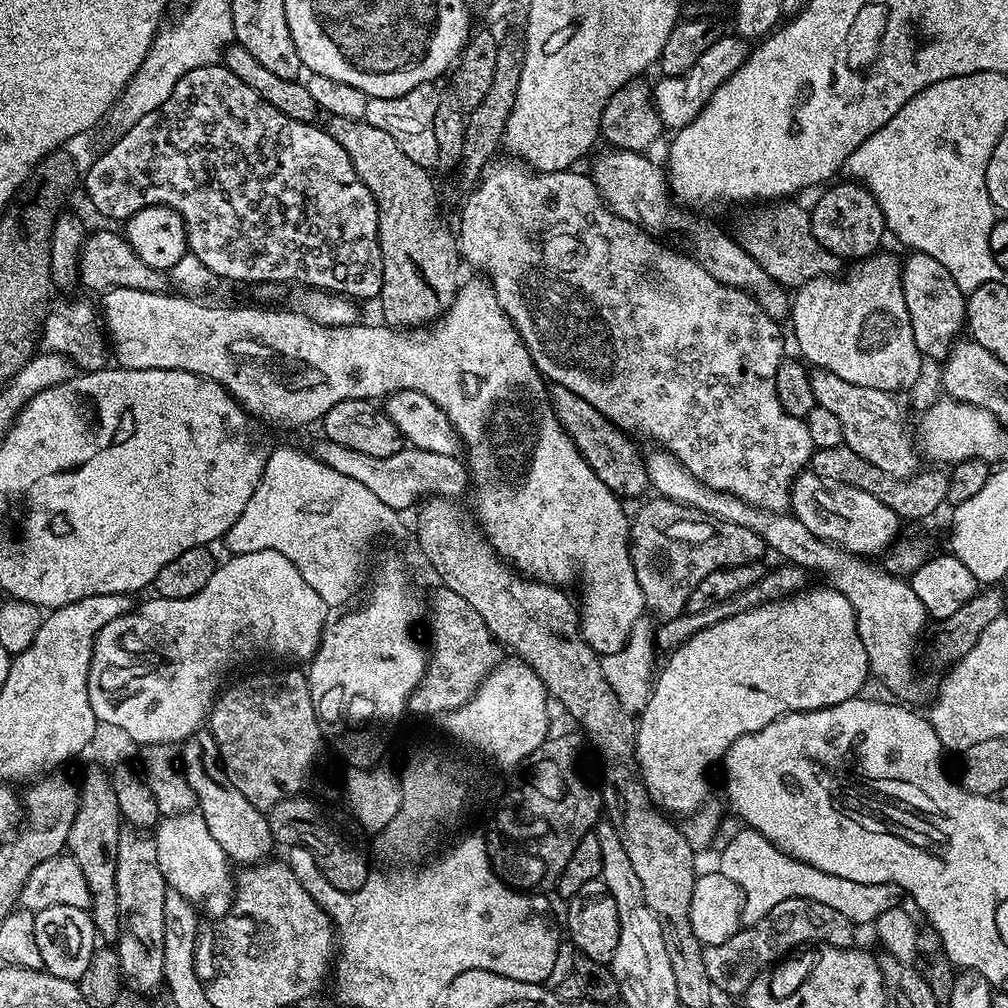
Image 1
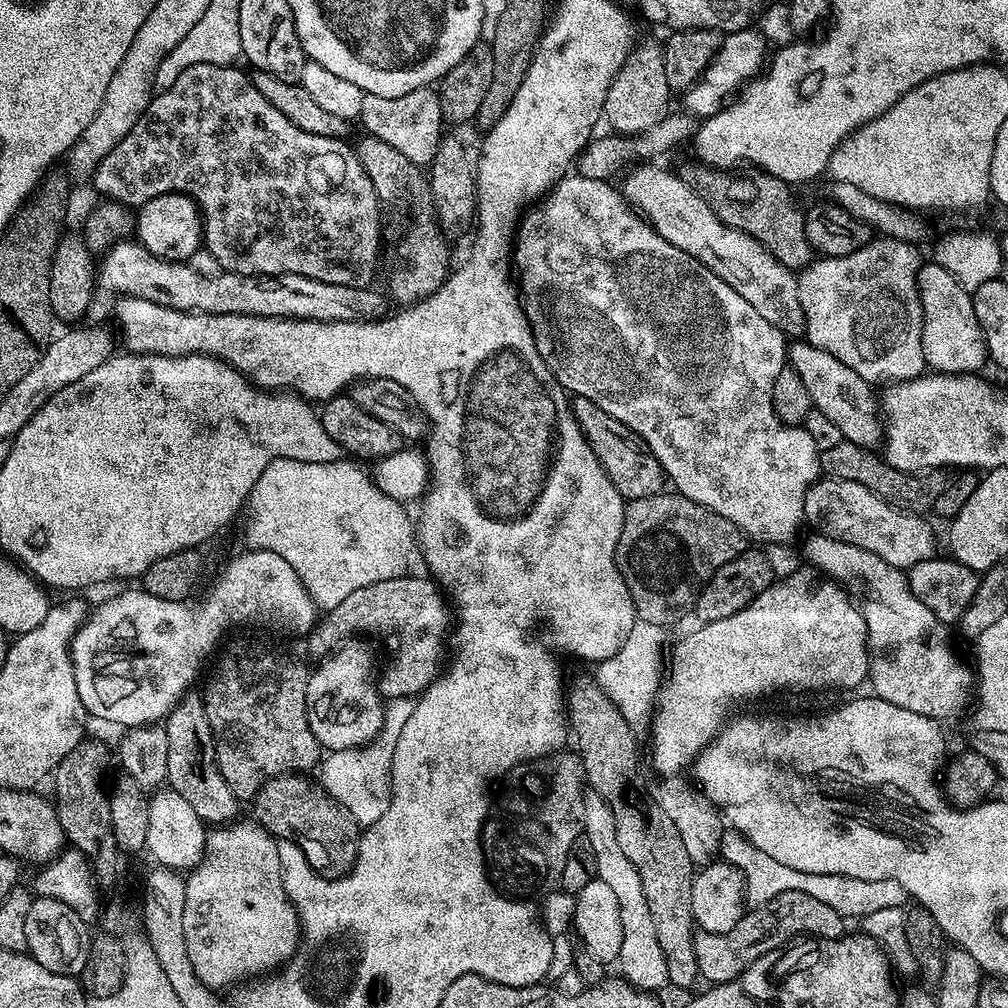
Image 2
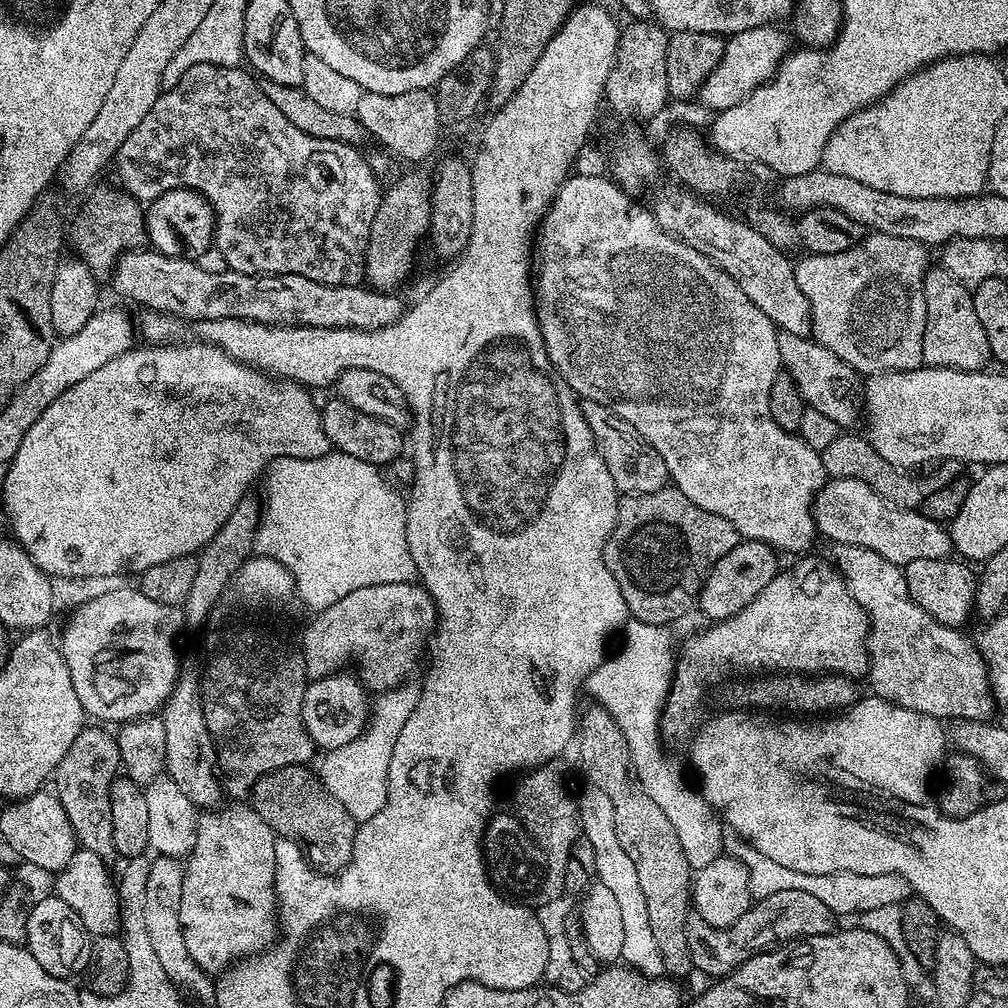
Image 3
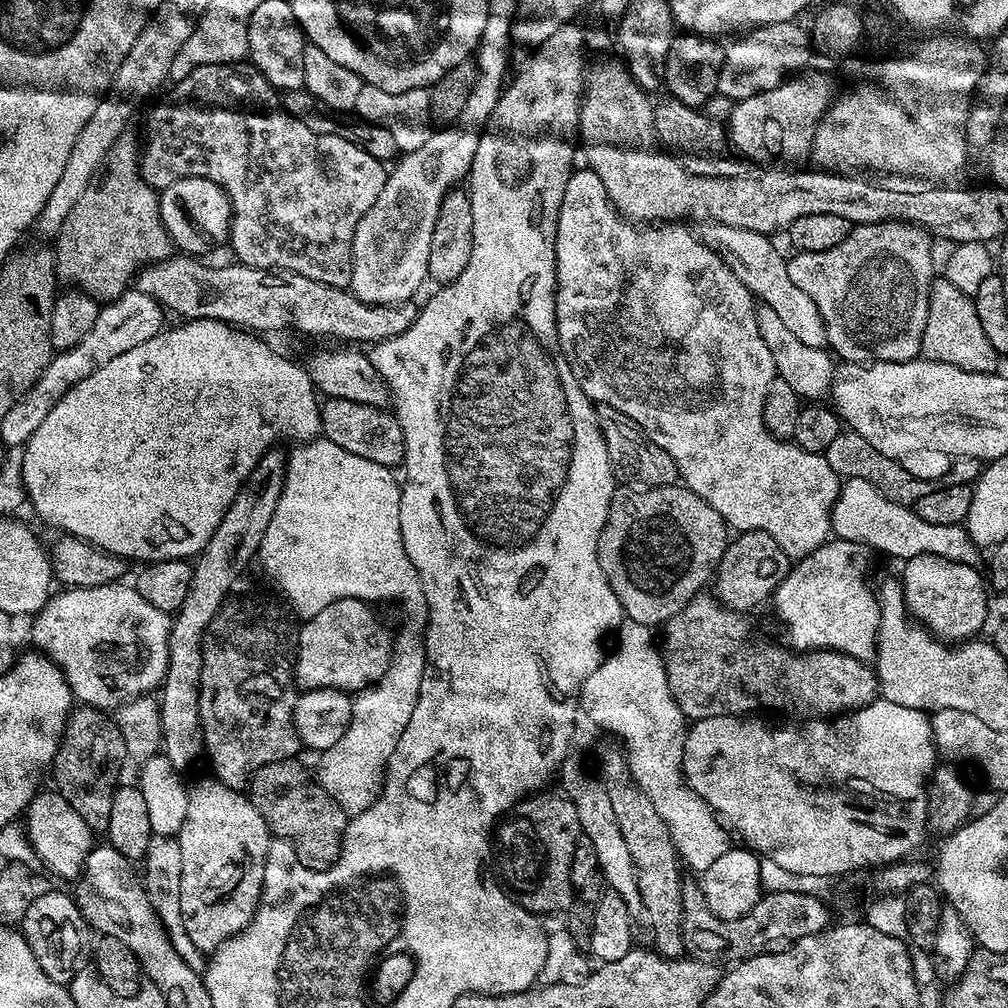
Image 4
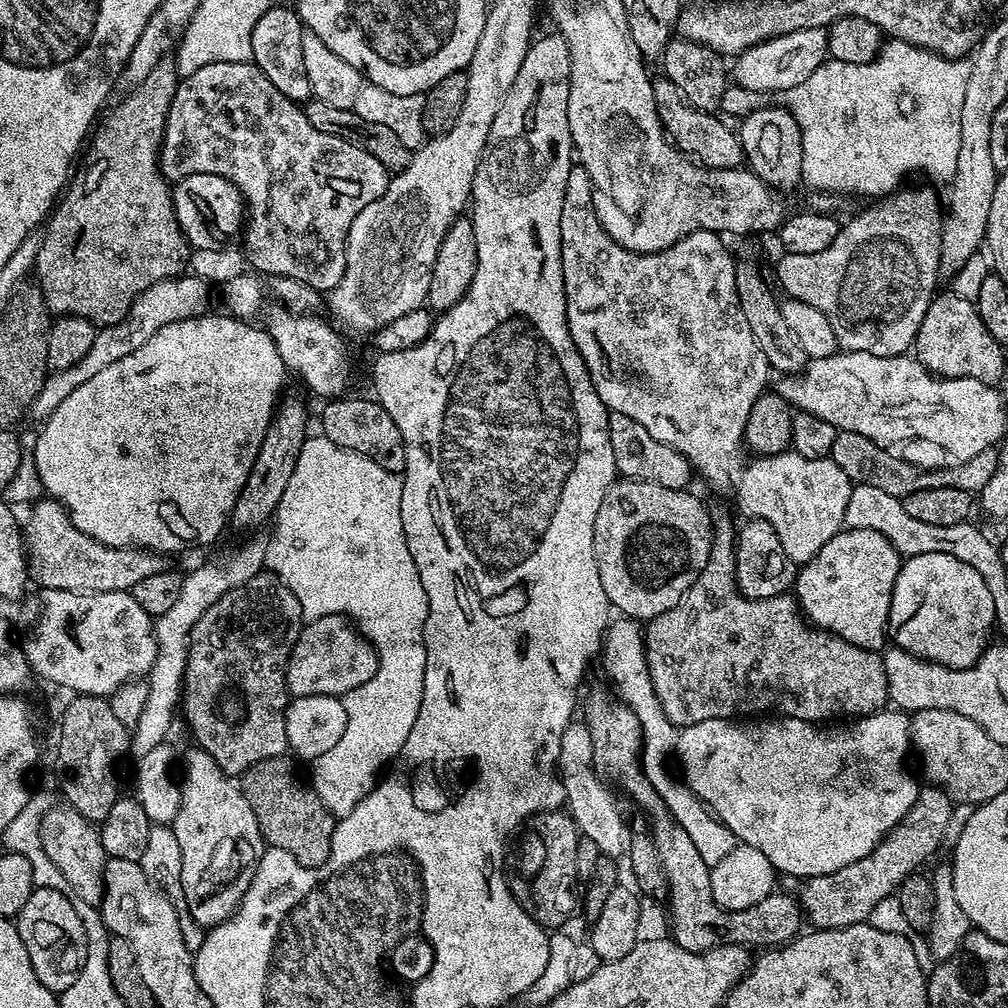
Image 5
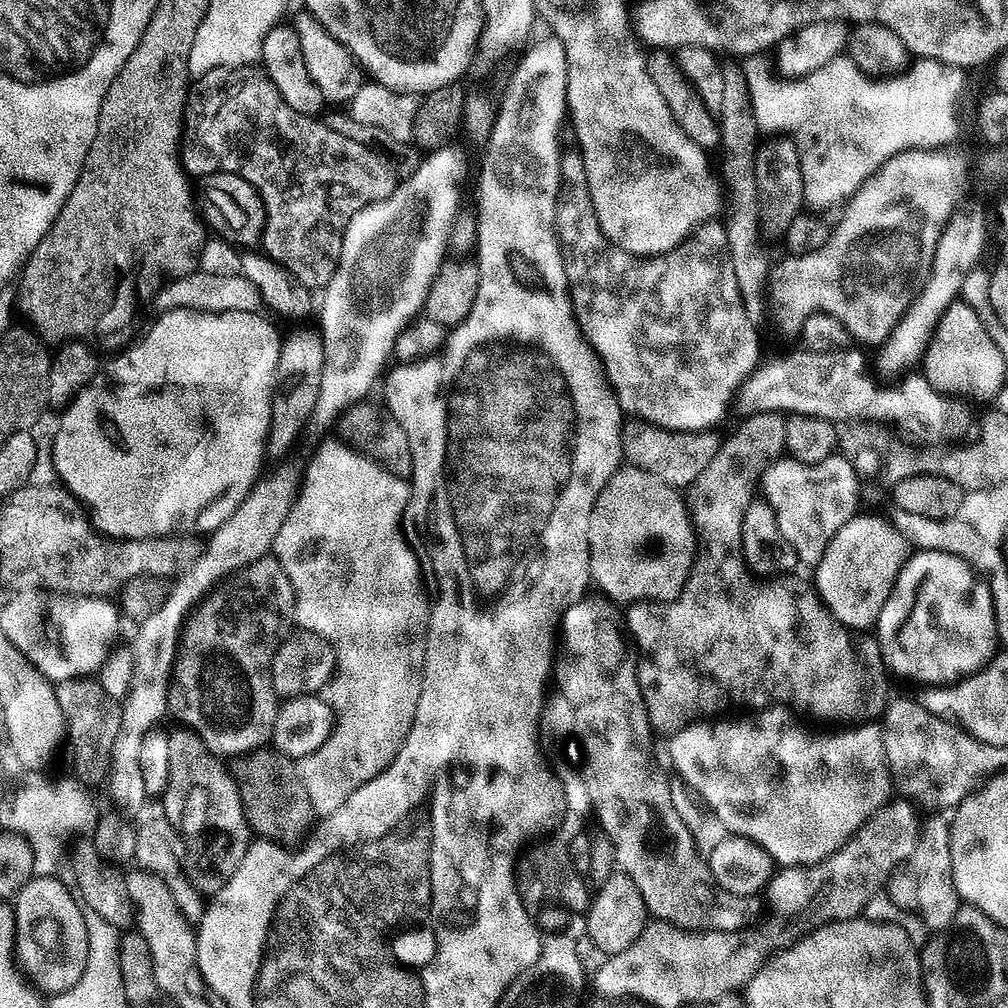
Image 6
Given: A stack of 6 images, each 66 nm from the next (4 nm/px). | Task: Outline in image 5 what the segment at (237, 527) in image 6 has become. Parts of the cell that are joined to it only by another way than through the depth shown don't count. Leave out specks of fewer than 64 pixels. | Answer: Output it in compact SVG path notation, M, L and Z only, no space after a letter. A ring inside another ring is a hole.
M260 534L253 535L245 544L237 546L233 552L225 556L216 556L205 564L200 564L192 573L184 576L182 594L178 594L178 602L166 610L155 621L156 630L156 657L154 666L148 672L146 681L149 686L149 694L146 704L142 709L141 717L138 718L135 727L130 732L130 752L133 757L145 756L151 748L165 743L169 739L168 731L172 728L172 715L177 715L178 703L182 698L182 683L184 670L188 661L188 641L192 635L192 627L198 622L198 618L207 616L217 607L216 604L224 595L240 588L250 578L265 571L266 550L268 541Z

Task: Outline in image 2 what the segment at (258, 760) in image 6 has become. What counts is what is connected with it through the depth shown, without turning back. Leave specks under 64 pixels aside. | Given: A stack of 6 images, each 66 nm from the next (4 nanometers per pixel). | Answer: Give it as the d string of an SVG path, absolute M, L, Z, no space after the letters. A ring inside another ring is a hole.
M285 774L273 776L260 788L256 795L254 807L256 807L255 819L260 827L266 829L276 840L286 840L289 845L298 847L304 851L303 863L315 870L318 876L323 876L325 880L339 880L341 876L347 876L356 865L356 856L360 852L360 838L362 826L338 802L330 793L324 789L323 784L304 774Z

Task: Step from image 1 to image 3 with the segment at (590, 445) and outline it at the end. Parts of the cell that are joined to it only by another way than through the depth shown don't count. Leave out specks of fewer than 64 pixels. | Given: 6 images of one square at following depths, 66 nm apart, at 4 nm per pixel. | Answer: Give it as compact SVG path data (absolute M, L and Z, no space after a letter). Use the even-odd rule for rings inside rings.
M581 399L580 409L586 418L586 426L590 426L590 434L594 434L594 446L602 462L606 462L610 478L614 478L617 492L641 496L666 487L670 477L666 462L662 462L662 454L658 454L658 450L654 450L654 446L650 446L650 442L646 442L646 438L642 438L642 434L634 430L634 426L630 426L630 422L618 418L618 414L602 406L602 402Z

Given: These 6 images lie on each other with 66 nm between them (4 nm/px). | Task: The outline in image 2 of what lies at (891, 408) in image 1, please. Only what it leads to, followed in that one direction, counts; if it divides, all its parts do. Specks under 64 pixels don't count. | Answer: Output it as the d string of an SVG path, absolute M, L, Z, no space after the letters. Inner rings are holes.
M801 342L796 349L790 352L790 367L798 370L798 378L806 385L806 390L812 399L812 407L817 412L826 414L838 430L842 430L845 440L854 442L863 448L875 449L876 443L883 441L886 436L886 424L876 413L876 396L873 385L868 381L858 378L850 366L838 362L826 350L818 350L813 344Z

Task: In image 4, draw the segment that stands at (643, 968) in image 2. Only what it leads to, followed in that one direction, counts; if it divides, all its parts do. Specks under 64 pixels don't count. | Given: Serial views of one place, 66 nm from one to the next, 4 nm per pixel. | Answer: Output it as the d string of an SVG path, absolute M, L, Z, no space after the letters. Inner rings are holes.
M564 766L559 769L558 780L560 776L561 782L564 783L564 788L562 787L563 795L568 796L570 802L574 802L574 810L578 810L578 822L580 823L582 835L590 838L594 850L598 850L598 866L600 867L603 883L611 891L618 893L632 913L643 913L644 903L638 890L634 858L630 858L630 850L626 850L622 830L618 830L618 817L614 815L606 790L589 769L588 773L584 768L568 767Z

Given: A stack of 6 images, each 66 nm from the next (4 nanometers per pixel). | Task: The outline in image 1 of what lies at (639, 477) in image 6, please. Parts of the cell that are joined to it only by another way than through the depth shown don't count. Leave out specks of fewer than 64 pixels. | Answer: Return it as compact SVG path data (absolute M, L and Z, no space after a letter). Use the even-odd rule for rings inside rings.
M655 498L644 504L631 517L628 529L628 553L634 562L634 572L638 586L642 586L642 598L649 613L657 612L660 618L679 616L688 607L690 594L694 594L700 584L710 574L725 568L737 568L743 564L755 564L766 552L766 545L754 530L734 526L734 522L719 520L716 516L706 514L697 508L679 504L673 500Z

